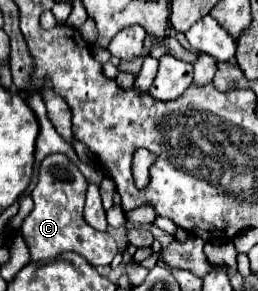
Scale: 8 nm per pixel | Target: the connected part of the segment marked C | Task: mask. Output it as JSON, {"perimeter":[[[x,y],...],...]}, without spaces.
{"perimeter":[[[49,154],[41,166],[39,166],[39,182],[33,196],[33,210],[21,224],[21,236],[25,238],[31,254],[31,262],[43,262],[57,258],[63,252],[77,252],[83,256],[91,266],[105,266],[111,264],[111,260],[117,254],[115,240],[105,234],[93,230],[85,218],[83,218],[83,204],[85,204],[85,192],[89,182],[79,172],[79,168],[65,156],[65,154]]]}

